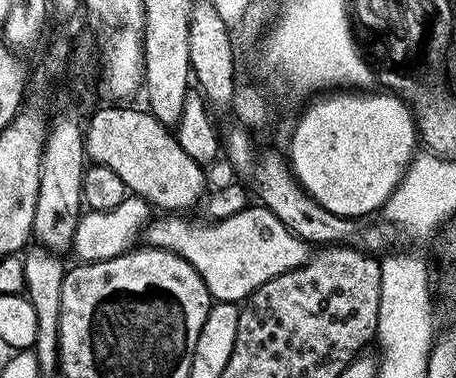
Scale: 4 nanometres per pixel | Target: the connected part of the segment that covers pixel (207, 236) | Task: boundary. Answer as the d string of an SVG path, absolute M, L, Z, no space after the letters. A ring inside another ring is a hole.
M247 205L232 217L205 222L189 223L186 217L174 213L151 218L144 232L144 243L146 247L171 251L188 261L188 265L200 273L211 300L218 302L219 299L219 304L241 304L257 287L272 281L272 277L301 267L308 258L308 244L296 238L264 206Z

